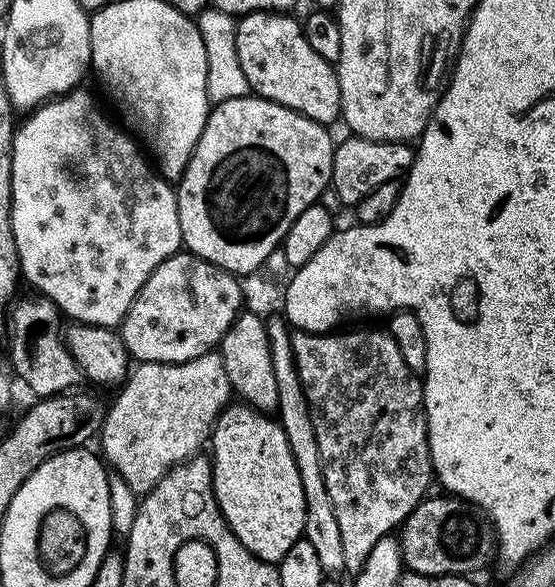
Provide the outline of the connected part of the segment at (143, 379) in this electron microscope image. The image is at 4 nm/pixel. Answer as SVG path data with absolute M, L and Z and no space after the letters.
M215 351L185 363L144 361L136 364L115 394L115 402L106 410L101 426L102 456L136 495L148 493L170 469L196 456L202 450L199 448L208 444L215 420L223 414L233 397L229 375L225 373L225 363Z

